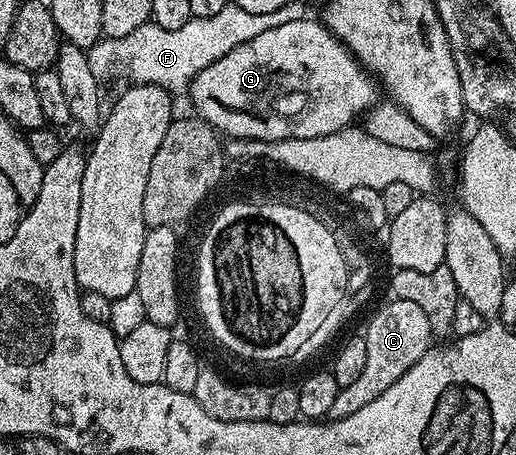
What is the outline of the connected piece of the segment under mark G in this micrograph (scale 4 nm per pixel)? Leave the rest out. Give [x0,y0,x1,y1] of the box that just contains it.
[189,17,377,140]

